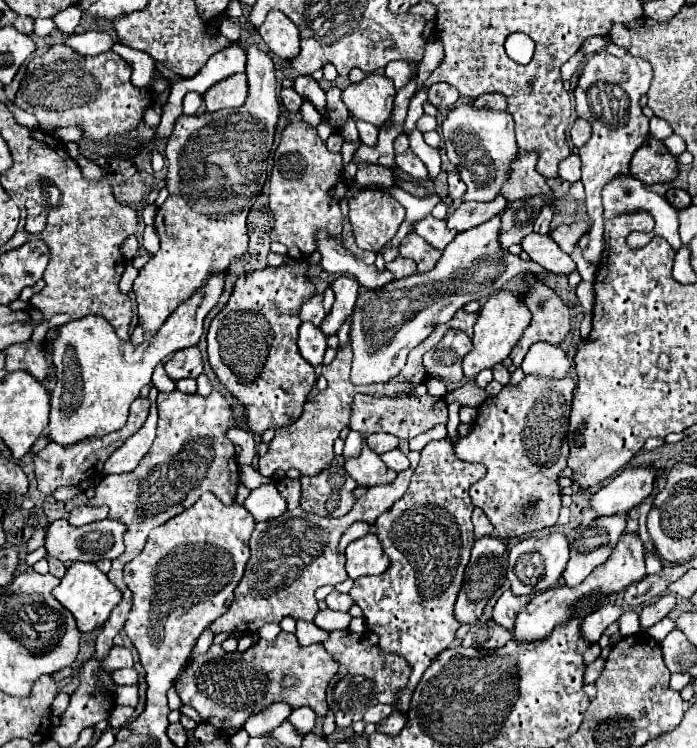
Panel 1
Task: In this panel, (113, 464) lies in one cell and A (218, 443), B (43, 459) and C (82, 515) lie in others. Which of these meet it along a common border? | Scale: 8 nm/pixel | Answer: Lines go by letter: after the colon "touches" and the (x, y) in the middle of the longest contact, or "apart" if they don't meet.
A: touches (146, 453)
B: touches (127, 438)
C: apart

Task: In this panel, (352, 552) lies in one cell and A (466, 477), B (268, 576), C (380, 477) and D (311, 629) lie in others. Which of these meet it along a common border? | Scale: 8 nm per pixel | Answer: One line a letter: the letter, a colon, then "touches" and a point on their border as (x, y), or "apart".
A: touches (387, 557)
B: touches (344, 566)
C: apart
D: apart

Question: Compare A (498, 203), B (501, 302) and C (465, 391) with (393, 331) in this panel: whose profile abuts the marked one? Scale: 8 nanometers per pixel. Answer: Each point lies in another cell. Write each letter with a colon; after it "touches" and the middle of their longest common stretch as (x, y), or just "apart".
A: touches (480, 223)
B: touches (490, 294)
C: apart

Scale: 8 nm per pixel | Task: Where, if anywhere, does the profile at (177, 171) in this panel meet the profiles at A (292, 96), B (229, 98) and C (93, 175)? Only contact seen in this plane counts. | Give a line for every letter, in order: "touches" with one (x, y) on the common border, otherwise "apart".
A: touches (280, 101)
B: touches (241, 104)
C: apart

